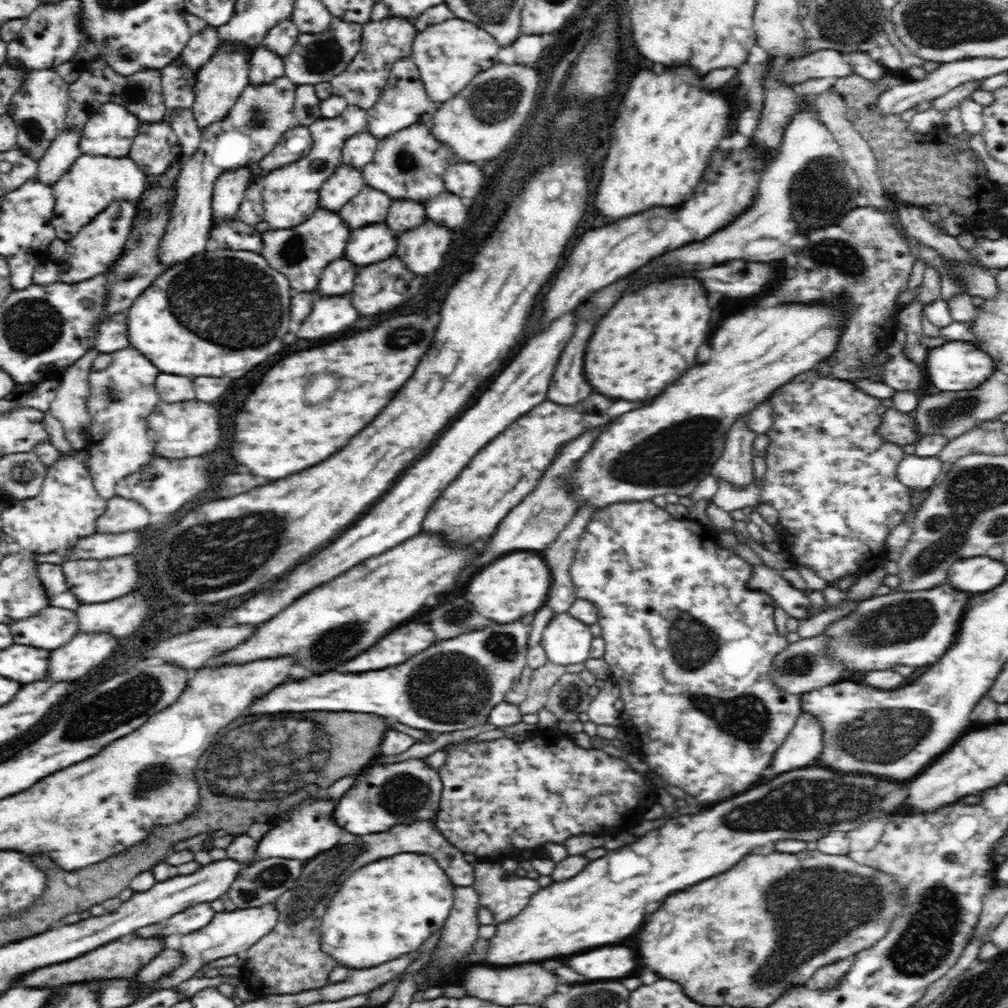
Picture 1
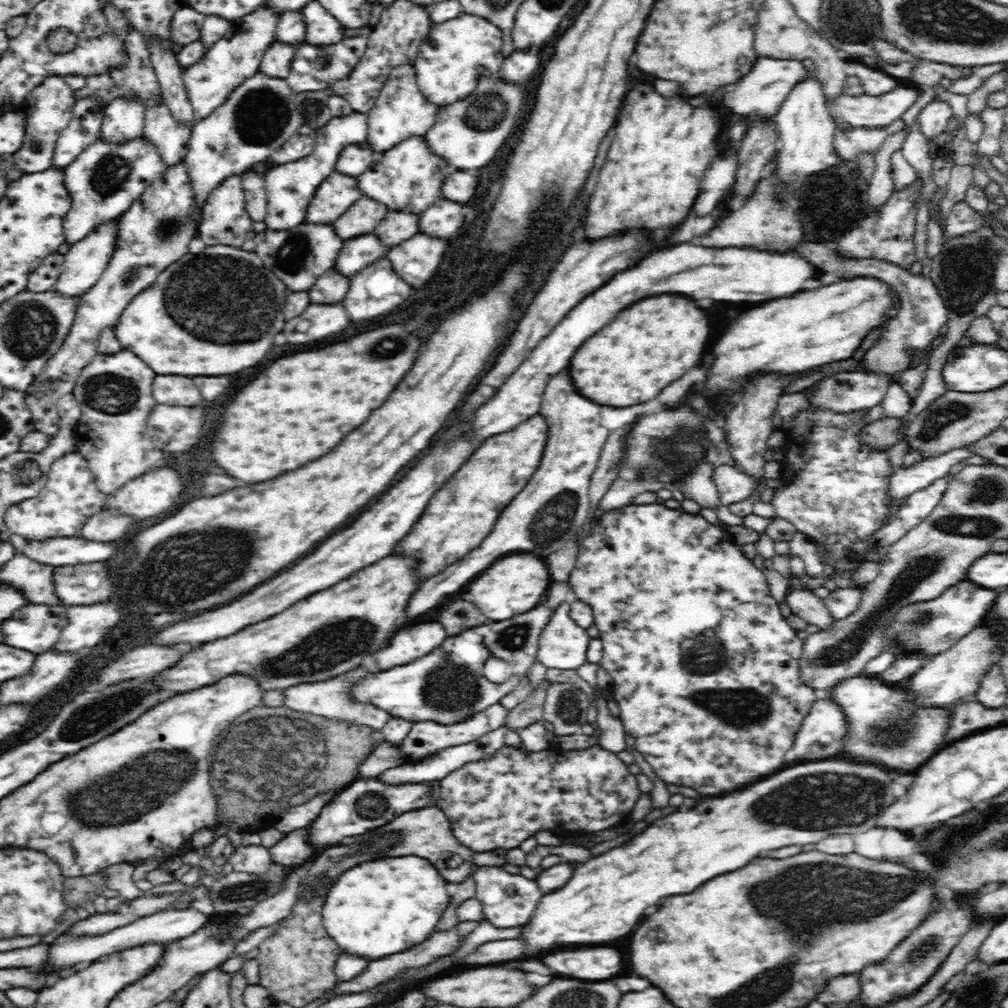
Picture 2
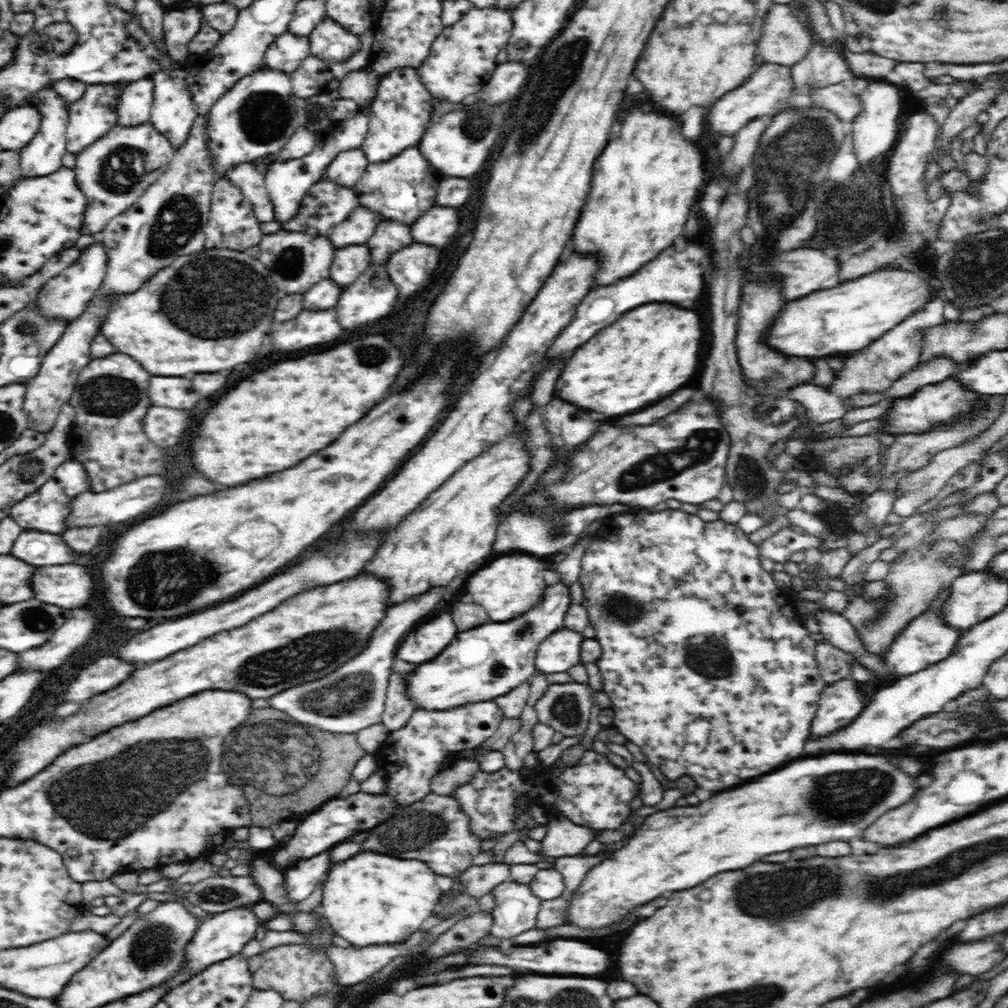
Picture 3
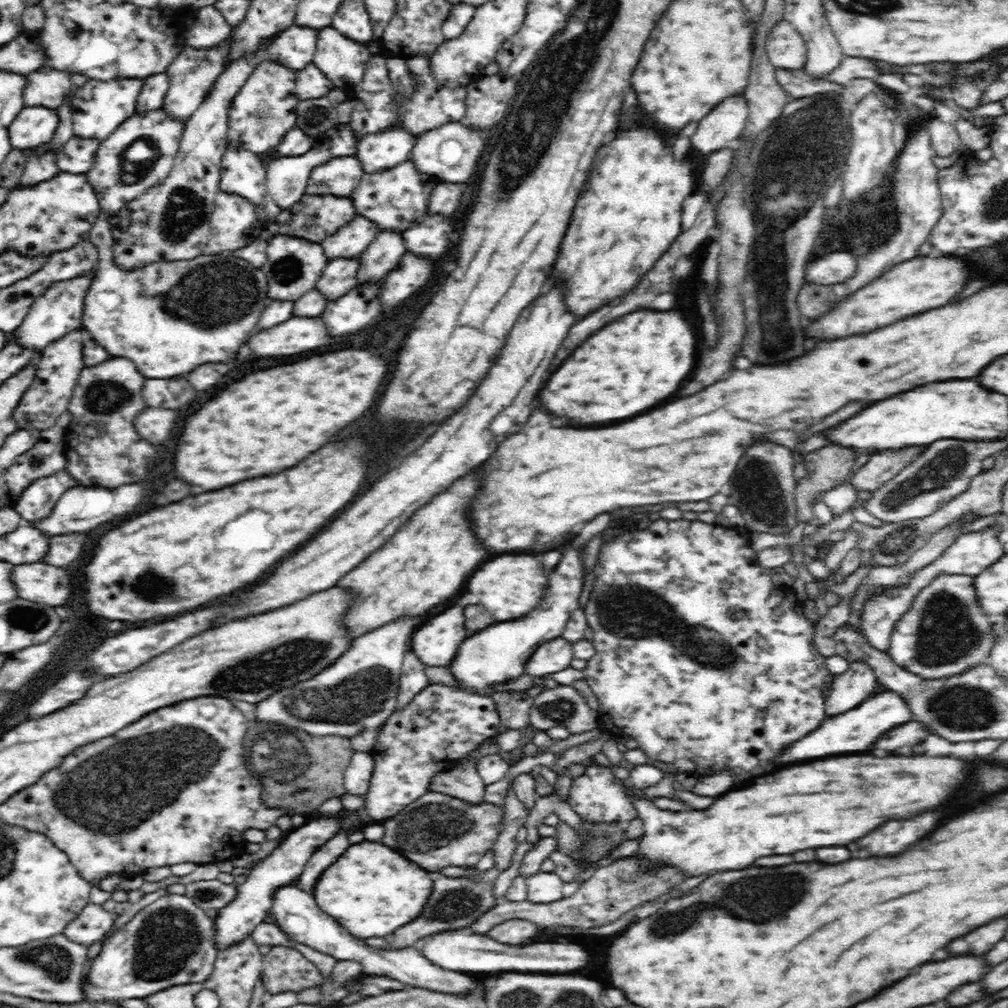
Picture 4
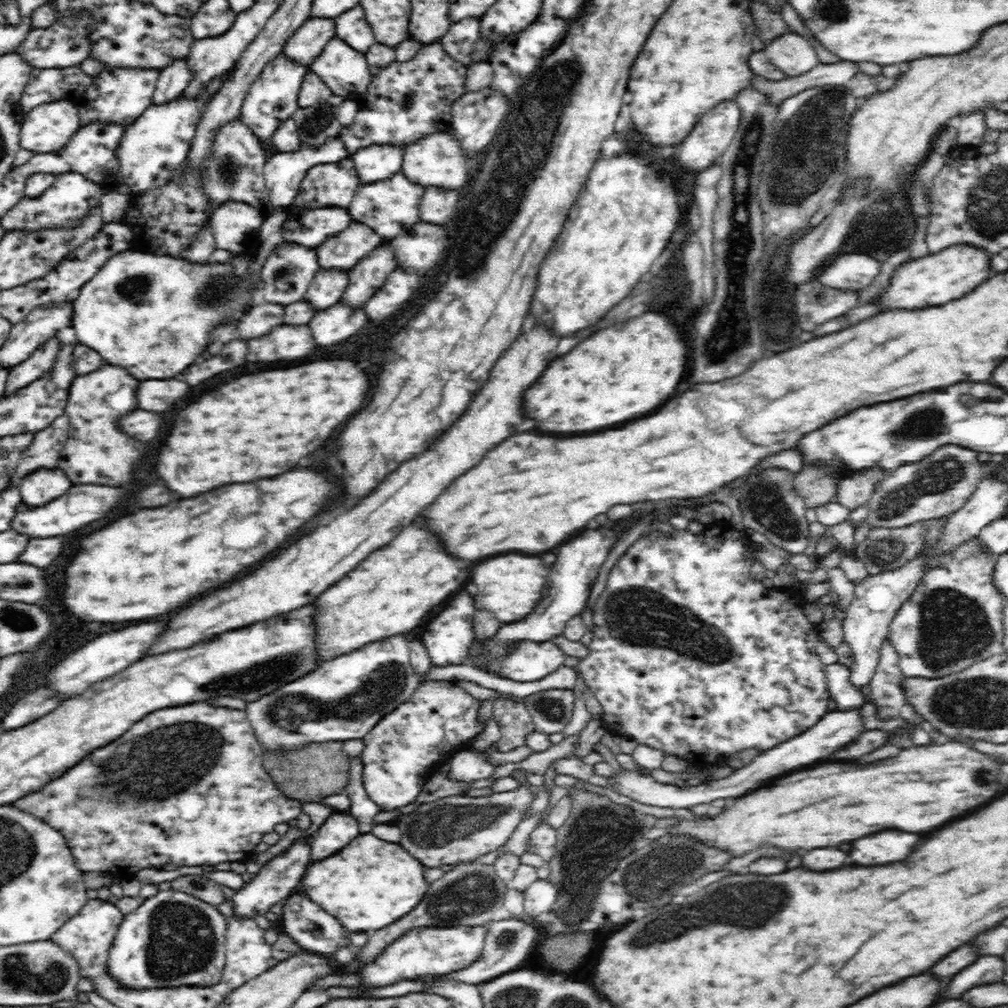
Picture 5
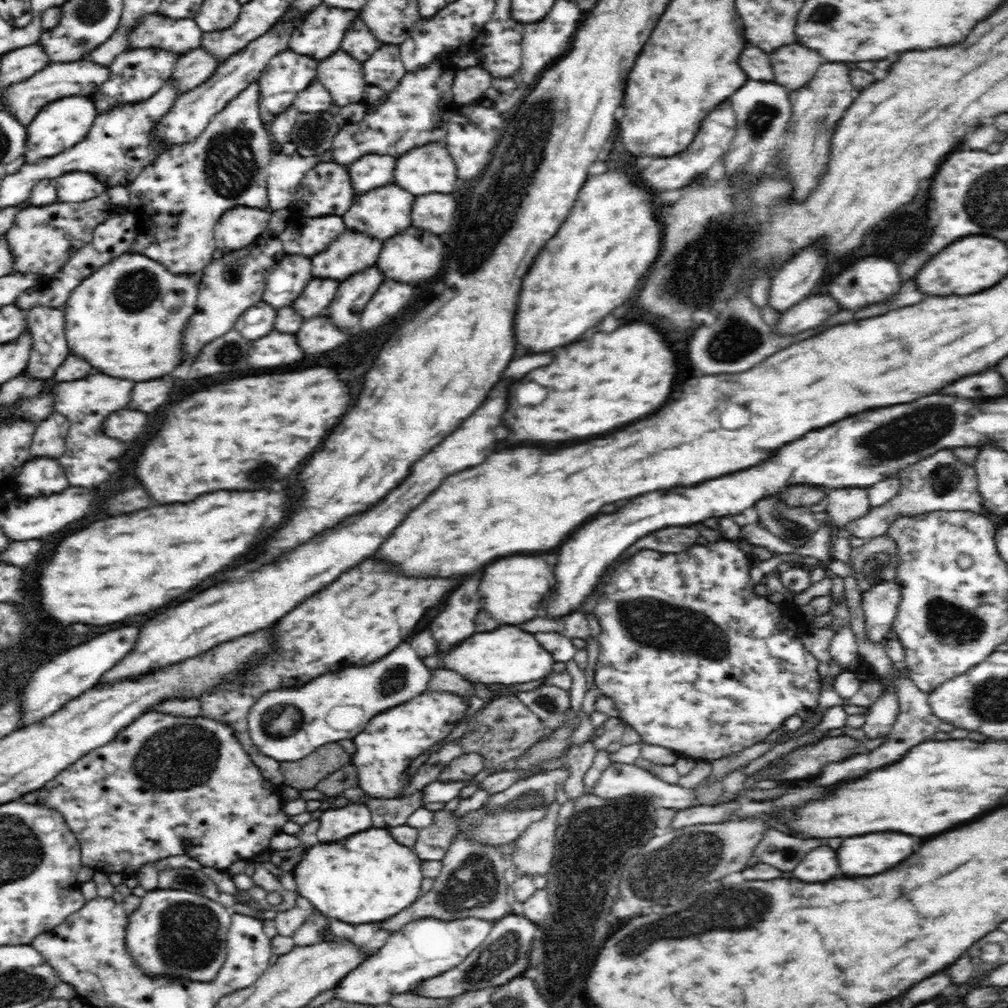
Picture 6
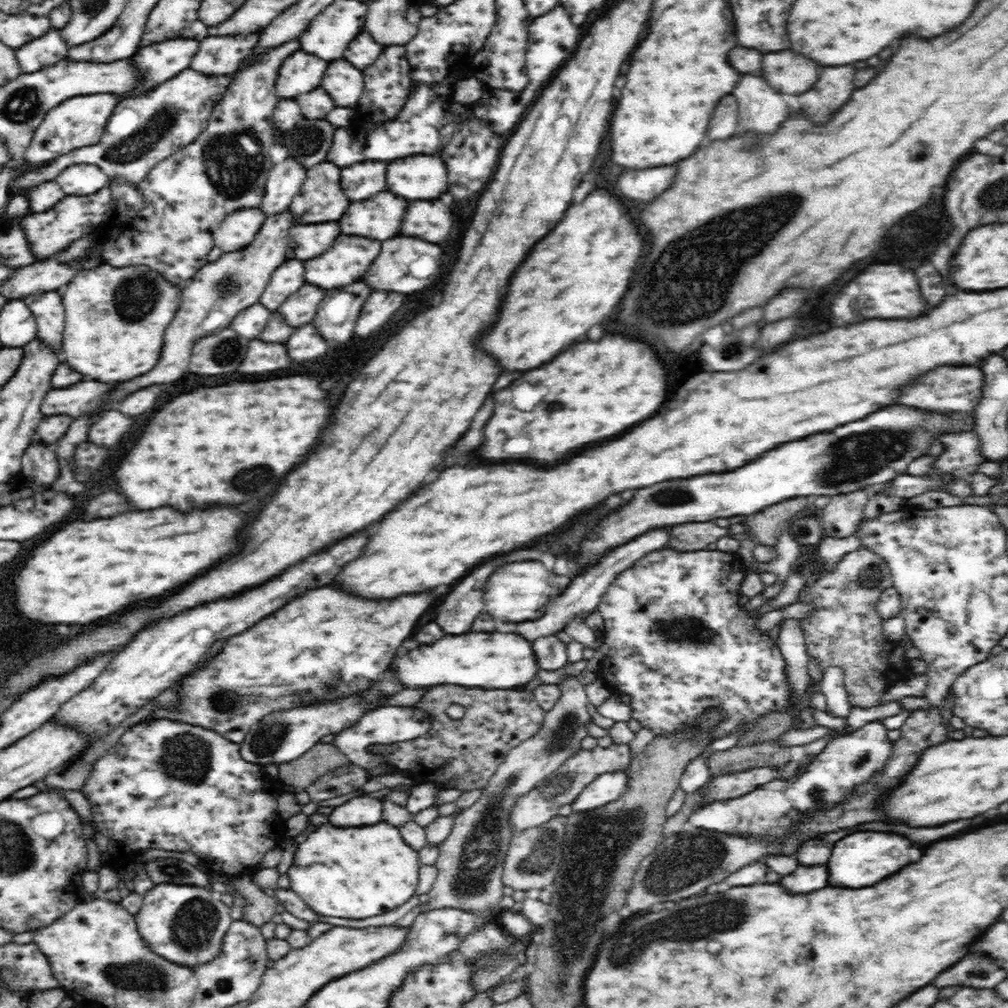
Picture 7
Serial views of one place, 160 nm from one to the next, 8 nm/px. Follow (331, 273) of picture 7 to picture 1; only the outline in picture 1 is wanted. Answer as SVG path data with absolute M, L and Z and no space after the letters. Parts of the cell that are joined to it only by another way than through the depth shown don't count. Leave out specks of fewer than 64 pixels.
M364 188L346 208L342 208L340 216L350 228L358 228L364 224L384 222L390 210L390 196L382 196L382 192L370 192L370 188Z

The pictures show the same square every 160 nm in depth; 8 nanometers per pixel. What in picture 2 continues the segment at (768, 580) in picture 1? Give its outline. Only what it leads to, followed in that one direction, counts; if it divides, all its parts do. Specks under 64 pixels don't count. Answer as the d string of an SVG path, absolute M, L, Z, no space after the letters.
M791 588L786 591L785 602L790 607L791 614L795 614L810 624L816 624L820 630L832 628L834 619L830 611L822 602L822 599L815 596L807 589Z

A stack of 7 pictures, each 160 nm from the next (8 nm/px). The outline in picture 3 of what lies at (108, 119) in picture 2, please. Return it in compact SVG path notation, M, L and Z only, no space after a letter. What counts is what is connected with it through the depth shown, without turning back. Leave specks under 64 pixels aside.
M151 78L128 82L123 88L118 104L116 126L130 128L130 126L149 122L153 89L154 83Z

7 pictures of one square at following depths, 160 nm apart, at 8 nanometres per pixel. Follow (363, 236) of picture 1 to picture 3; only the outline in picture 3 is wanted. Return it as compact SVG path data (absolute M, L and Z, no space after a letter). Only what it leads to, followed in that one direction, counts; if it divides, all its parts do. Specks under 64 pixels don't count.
M366 246L342 248L342 252L336 252L336 256L334 256L334 264L330 268L330 278L340 286L352 284L358 278L358 274L370 266L368 256L370 256L370 252L366 252Z

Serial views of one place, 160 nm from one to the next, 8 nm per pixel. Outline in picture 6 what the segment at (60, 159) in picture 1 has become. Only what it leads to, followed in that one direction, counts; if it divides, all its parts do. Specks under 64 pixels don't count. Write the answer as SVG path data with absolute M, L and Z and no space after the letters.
M132 49L123 52L110 62L108 66L110 76L106 82L102 82L101 88L89 98L95 102L94 107L97 108L99 114L123 104L138 104L146 101L154 96L154 93L158 92L160 88L163 88L166 81L170 79L178 57L179 54L164 50Z

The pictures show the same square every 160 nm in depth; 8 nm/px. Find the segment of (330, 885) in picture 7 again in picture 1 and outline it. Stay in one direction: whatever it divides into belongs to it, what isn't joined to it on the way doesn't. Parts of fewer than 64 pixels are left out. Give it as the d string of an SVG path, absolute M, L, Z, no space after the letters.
M406 852L402 856L390 856L386 860L366 864L346 878L342 888L334 894L330 904L327 904L319 928L321 950L336 961L336 966L348 966L353 969L378 966L402 954L414 952L428 936L440 930L442 924L446 922L453 906L452 894L454 894L452 882L436 864L436 860L430 860L430 856Z

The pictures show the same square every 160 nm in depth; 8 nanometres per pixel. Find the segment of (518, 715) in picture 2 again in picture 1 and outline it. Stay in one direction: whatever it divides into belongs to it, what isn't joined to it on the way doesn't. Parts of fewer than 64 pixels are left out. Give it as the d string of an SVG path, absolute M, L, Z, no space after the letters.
M546 660L542 666L533 669L529 686L526 688L526 698L519 705L520 713L522 715L538 713L539 710L545 708L550 688L557 683L562 674L567 672L580 673L585 668L585 661L562 666L562 664Z

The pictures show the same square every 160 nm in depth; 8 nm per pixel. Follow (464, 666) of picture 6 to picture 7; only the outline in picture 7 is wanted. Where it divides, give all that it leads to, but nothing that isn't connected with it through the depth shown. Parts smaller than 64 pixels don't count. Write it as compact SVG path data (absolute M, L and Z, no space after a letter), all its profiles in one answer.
M468 632L460 636L446 636L432 646L420 646L402 658L394 658L391 663L402 688L436 687L436 684L516 688L528 683L540 670L532 644L510 632Z

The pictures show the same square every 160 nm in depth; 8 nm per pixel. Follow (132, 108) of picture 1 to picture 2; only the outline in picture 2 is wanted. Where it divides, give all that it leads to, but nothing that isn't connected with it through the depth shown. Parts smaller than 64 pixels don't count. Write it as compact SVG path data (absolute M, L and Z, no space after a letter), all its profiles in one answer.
M106 5L103 11L106 15L108 31L112 31L114 37L118 37L118 41L122 41L122 45L126 47L126 60L120 62L116 68L110 68L104 74L86 76L84 87L73 92L74 99L78 101L82 98L92 98L93 102L104 106L108 105L112 99L122 98L129 102L138 100L143 103L145 110L160 106L164 103L164 94L162 94L152 61L149 59L151 54L147 44L142 41L142 35L126 23L126 19L122 17L122 11L114 9L110 5Z

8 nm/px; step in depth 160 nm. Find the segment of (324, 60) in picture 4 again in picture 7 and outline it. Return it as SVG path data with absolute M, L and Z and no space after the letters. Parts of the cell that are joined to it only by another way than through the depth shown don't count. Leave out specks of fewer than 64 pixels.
M346 60L330 62L330 72L326 72L326 80L322 80L322 88L332 96L336 106L356 107L360 94L364 92L362 72L350 68Z

